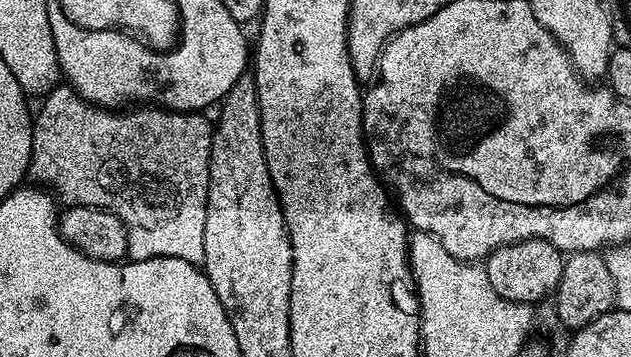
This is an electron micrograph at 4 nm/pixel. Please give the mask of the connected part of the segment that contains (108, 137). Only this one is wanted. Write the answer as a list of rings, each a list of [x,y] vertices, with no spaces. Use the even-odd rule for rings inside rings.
[[[56,86],[51,89],[40,102],[41,109],[36,109],[32,117],[33,149],[31,150],[28,175],[37,179],[38,185],[51,190],[58,201],[66,200],[69,206],[82,204],[88,208],[102,208],[115,214],[120,220],[129,220],[137,232],[133,232],[133,240],[203,240],[205,225],[205,207],[207,206],[207,190],[209,189],[209,159],[211,158],[211,142],[213,141],[214,121],[205,114],[182,114],[166,110],[160,106],[141,106],[136,110],[125,110],[118,114],[116,111],[90,104],[77,94],[75,89],[68,86]]]

